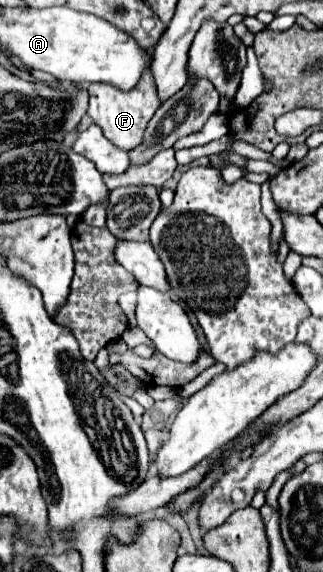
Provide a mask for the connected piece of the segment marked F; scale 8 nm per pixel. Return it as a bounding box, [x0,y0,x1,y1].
[87,70,161,152]

